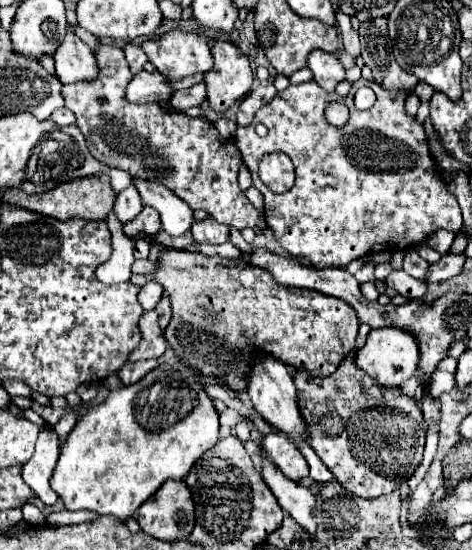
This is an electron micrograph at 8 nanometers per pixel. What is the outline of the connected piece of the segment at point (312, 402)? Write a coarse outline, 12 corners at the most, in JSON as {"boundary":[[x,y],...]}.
{"boundary":[[354,363],[294,369],[308,443],[348,493],[422,461],[418,399]]}

